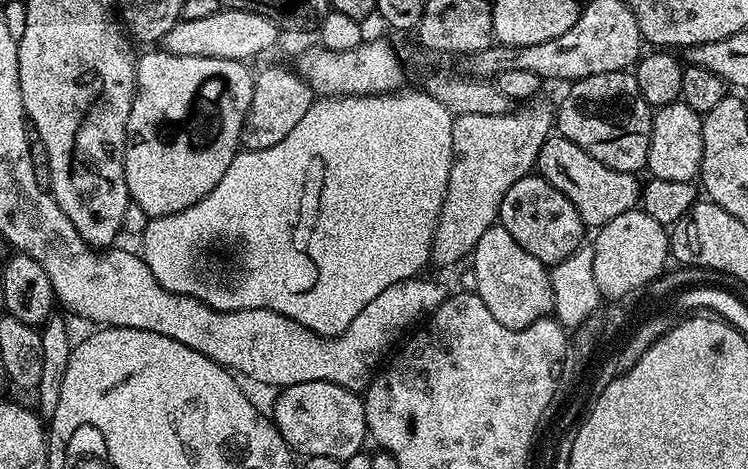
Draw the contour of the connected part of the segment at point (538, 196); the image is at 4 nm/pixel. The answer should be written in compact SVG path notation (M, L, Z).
M529 174L518 178L510 190L506 190L506 198L502 198L502 206L498 223L508 231L510 238L526 250L526 254L534 254L545 266L562 262L576 252L585 243L586 229L578 210L550 182L546 182L539 174Z

